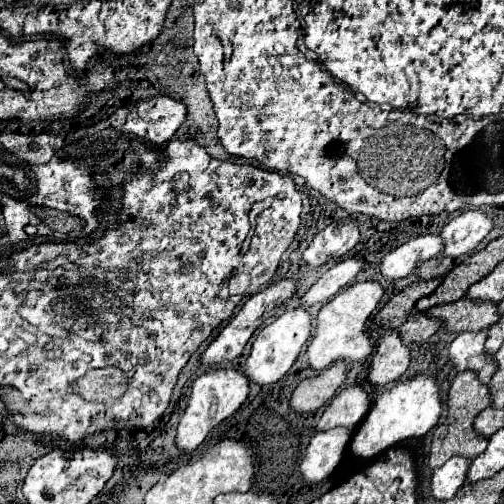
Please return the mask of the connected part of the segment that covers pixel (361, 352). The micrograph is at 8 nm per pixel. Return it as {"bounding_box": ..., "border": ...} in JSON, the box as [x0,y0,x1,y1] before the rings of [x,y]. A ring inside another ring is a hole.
{"bounding_box":[307,281,385,369],"border":[[[365,281],[365,283],[355,283],[347,287],[345,291],[337,293],[337,297],[333,297],[329,303],[325,303],[317,315],[315,335],[307,347],[309,367],[327,369],[335,361],[351,363],[351,361],[367,359],[373,353],[373,341],[371,341],[371,335],[367,333],[367,327],[383,295],[385,295],[385,289],[381,287],[381,283]]]}

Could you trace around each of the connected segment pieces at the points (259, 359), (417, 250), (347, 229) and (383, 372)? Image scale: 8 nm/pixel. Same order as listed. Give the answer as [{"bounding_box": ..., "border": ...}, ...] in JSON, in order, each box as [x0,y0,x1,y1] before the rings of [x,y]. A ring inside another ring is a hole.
[{"bounding_box":[243,309,311,385],"border":[[[305,309],[285,311],[277,321],[261,329],[257,339],[253,341],[253,349],[251,355],[247,357],[243,373],[257,385],[269,385],[279,381],[291,369],[309,337],[311,337],[311,315]]]},{"bounding_box":[381,235,443,279],"border":[[[421,235],[401,247],[393,249],[381,263],[381,275],[387,279],[403,279],[413,273],[417,265],[435,257],[443,249],[441,235]]]},{"bounding_box":[303,223,359,265],"border":[[[331,223],[319,231],[311,245],[303,251],[303,259],[311,265],[325,265],[329,259],[339,259],[359,243],[359,227],[355,223]]]},{"bounding_box":[369,333,409,387],"border":[[[399,333],[383,335],[375,347],[373,361],[369,367],[369,381],[375,387],[385,387],[397,381],[409,367],[409,347],[401,341]]]}]

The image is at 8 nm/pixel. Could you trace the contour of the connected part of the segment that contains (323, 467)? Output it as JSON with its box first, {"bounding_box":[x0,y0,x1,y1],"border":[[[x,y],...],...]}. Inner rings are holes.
{"bounding_box":[301,427,353,483],"border":[[[335,427],[329,431],[315,433],[301,461],[303,479],[307,483],[319,483],[327,479],[343,461],[345,451],[351,443],[351,437],[353,437],[353,431],[345,427]]]}

